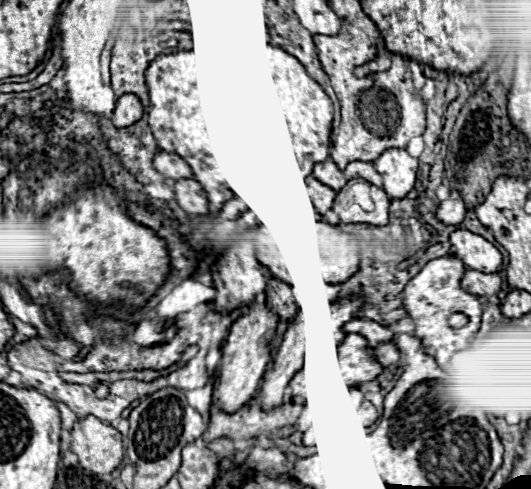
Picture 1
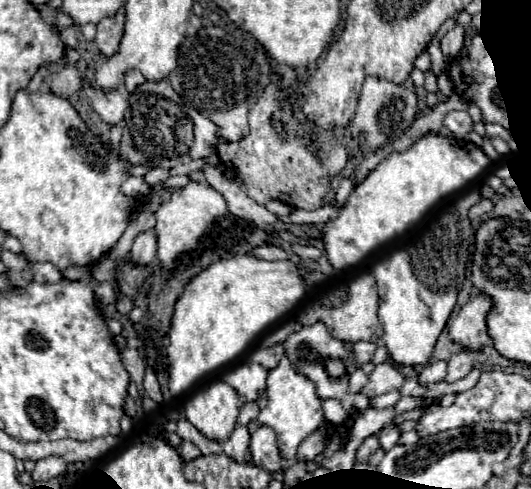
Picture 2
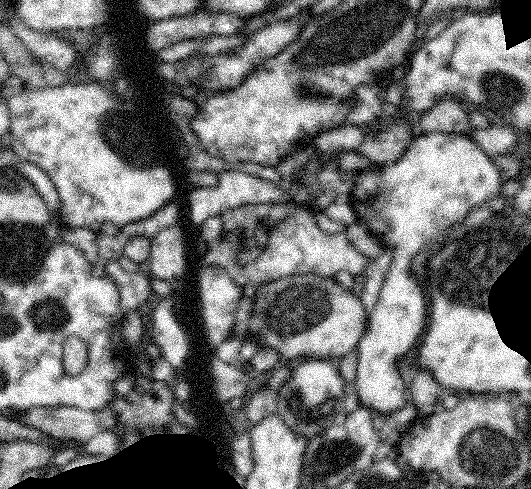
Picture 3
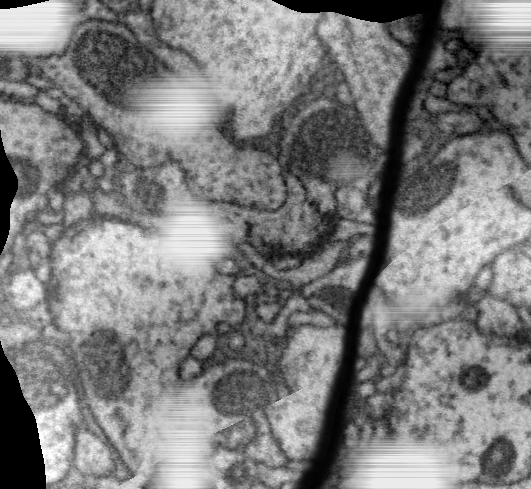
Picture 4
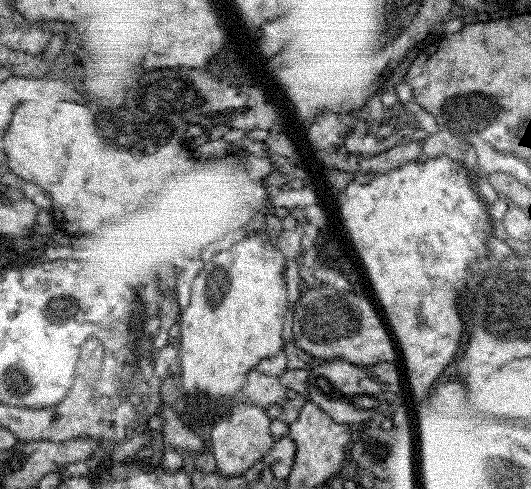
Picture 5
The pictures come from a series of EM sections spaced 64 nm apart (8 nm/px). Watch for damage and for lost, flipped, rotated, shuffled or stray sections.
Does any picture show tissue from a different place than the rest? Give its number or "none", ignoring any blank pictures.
1

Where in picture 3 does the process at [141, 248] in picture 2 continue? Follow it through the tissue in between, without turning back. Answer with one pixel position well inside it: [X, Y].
[138, 250]

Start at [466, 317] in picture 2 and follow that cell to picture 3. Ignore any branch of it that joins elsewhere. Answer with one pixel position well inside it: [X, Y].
[425, 390]

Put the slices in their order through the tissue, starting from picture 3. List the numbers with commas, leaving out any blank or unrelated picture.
3, 5, 4, 2

